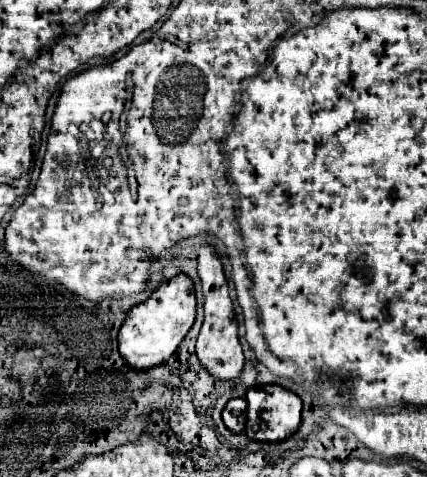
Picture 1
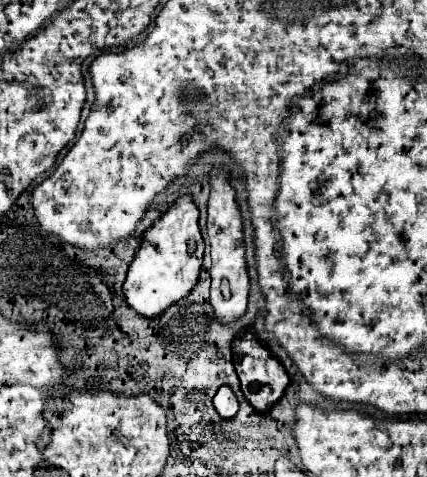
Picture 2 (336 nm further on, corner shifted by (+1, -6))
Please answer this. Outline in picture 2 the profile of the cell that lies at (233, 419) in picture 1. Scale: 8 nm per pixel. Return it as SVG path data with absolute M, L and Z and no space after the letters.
M221 386L213 398L213 404L215 404L215 410L223 416L223 418L233 418L239 410L239 402L233 394L233 390L229 386Z

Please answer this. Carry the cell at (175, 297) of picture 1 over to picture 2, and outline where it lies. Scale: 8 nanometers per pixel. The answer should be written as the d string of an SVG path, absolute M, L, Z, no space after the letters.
M189 194L179 196L161 220L149 226L141 236L141 246L133 256L133 262L123 284L127 304L141 316L155 318L173 302L185 298L199 280L203 262L203 238L199 232L199 210Z

